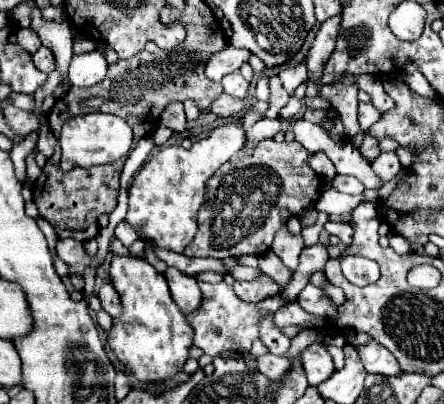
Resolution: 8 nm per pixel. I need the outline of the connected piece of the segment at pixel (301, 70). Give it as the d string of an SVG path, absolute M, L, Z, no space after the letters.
M301 61L294 68L284 68L279 72L279 78L290 96L293 96L296 89L303 81L308 79L306 62Z

